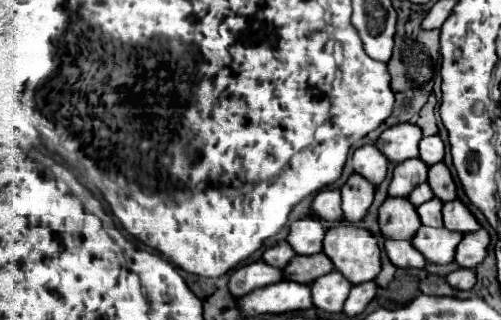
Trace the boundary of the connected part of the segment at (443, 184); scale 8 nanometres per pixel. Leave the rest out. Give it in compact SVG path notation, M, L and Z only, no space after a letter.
M436 163L428 169L428 181L426 181L434 193L434 197L438 197L440 201L452 201L456 199L456 185L454 179L448 171L448 167L444 163Z

